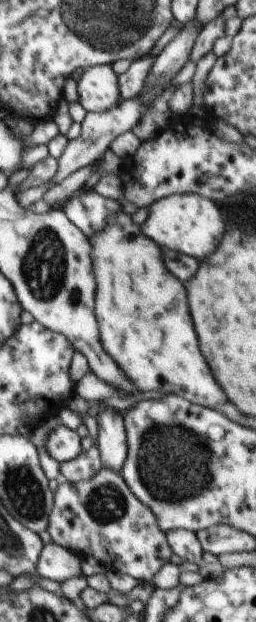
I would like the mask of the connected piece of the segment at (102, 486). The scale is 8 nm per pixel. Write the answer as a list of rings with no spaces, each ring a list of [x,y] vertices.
[[[102,467],[97,475],[94,475],[90,480],[80,481],[77,483],[71,483],[64,480],[60,480],[58,485],[58,490],[54,494],[54,507],[50,513],[49,522],[48,522],[48,532],[52,537],[52,541],[62,545],[67,549],[71,549],[81,560],[87,559],[87,556],[95,558],[101,565],[108,567],[109,570],[120,571],[121,573],[127,573],[131,577],[135,577],[139,583],[149,583],[154,578],[154,575],[171,559],[174,551],[169,545],[166,533],[159,527],[159,524],[156,520],[156,515],[146,506],[141,503],[140,499],[137,499],[133,492],[129,489],[127,482],[124,480],[124,477],[121,475],[121,472]]]

